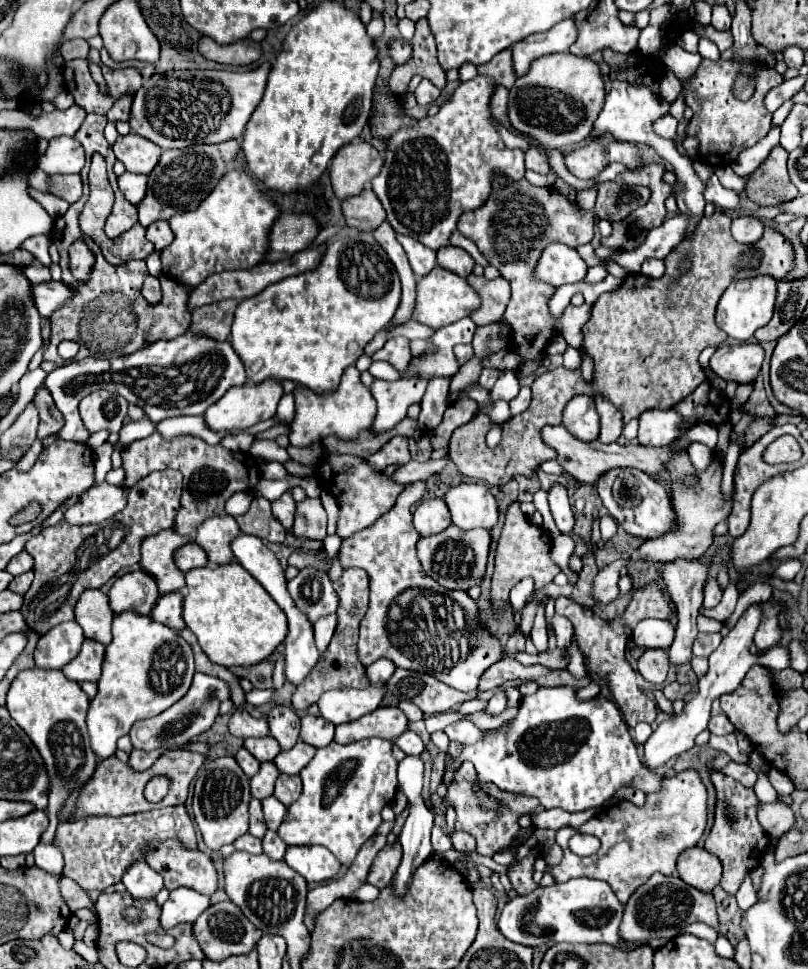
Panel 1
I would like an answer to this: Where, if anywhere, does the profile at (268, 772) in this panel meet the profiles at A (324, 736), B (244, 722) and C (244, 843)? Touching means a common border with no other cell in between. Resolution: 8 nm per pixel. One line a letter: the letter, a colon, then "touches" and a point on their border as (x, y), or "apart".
A: apart
B: apart
C: apart

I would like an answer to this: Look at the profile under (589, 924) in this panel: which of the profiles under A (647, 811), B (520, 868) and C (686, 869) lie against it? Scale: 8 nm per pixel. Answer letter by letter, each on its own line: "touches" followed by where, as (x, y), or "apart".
A: touches (599, 880)
B: touches (529, 893)
C: apart

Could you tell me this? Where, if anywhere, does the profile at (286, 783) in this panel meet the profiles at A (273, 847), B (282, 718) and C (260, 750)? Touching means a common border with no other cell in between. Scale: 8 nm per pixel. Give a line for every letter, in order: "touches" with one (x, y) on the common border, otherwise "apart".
A: apart
B: apart
C: apart

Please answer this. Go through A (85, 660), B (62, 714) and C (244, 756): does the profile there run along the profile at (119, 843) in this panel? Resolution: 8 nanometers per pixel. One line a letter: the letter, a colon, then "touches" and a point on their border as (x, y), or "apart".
A: apart
B: touches (56, 830)
C: apart

